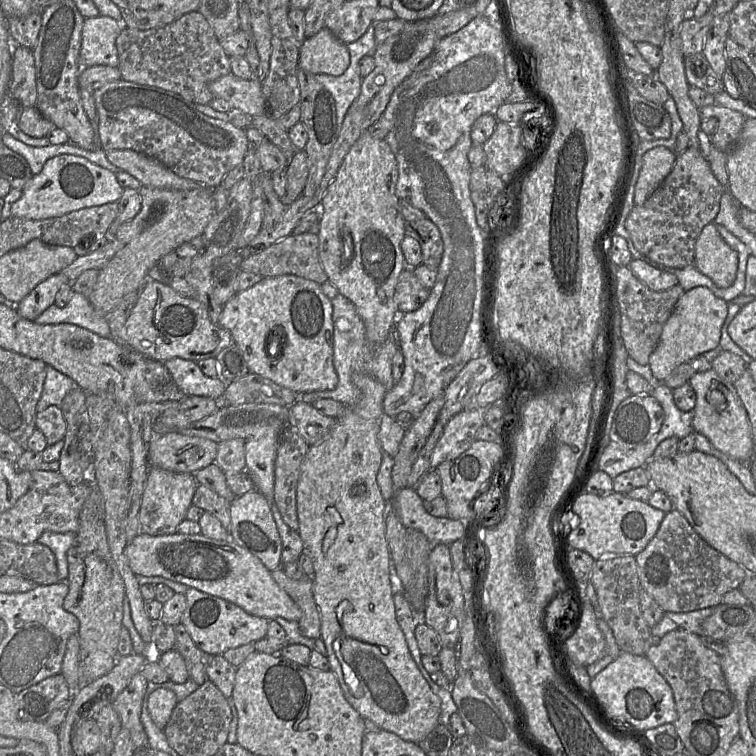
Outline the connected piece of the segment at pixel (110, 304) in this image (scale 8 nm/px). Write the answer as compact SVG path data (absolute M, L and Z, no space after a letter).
M198 187L187 191L150 188L139 189L141 209L130 221L122 224L114 234L122 247L98 272L96 284L87 297L93 308L103 315L109 314L128 293L141 290L148 271L160 259L183 243L201 236L215 213L211 189Z

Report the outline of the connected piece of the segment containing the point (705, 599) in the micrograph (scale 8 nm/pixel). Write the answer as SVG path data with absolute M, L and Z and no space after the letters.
M676 509L665 514L656 534L637 555L638 577L644 589L664 612L691 612L722 603L724 594L738 589L747 572L737 563L708 545L691 527L687 519Z

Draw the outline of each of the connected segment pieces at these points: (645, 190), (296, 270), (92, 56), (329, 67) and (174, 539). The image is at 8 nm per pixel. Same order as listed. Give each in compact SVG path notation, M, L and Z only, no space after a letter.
M665 146L654 147L642 156L635 184L634 205L642 205L672 171L677 155Z
M292 234L258 253L246 256L239 269L242 272L259 275L261 279L294 275L322 285L328 282L328 278L319 261L318 245L318 234Z
M109 16L86 18L82 28L80 67L118 66L116 39L127 28Z
M326 27L300 46L298 67L311 74L339 76L350 65L347 45Z
M141 533L125 548L129 567L138 576L159 576L225 599L247 613L273 620L277 617L299 622L302 611L276 583L262 561L232 540L214 540L180 533L148 535Z

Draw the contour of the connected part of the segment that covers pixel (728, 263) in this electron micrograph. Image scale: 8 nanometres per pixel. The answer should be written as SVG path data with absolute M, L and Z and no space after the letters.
M717 224L706 225L695 244L694 265L719 288L731 286L736 279L738 254L721 237Z

